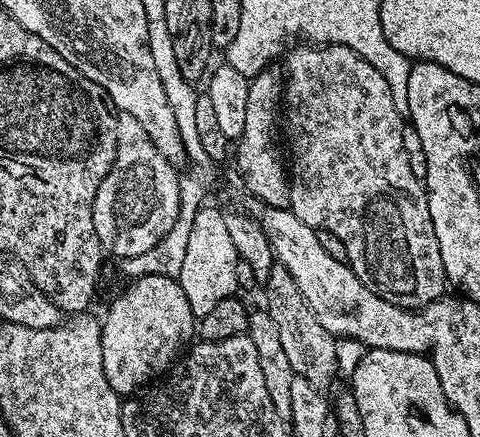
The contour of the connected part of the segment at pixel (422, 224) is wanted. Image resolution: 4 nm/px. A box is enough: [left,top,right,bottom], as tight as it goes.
[282,44,449,308]

